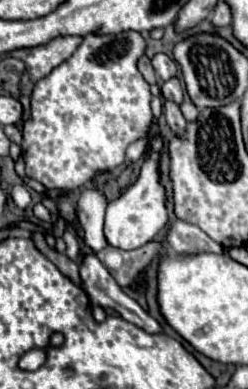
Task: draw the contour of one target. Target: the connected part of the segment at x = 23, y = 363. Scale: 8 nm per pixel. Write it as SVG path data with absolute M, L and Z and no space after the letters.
M33 349L21 357L18 366L22 370L34 371L45 363L46 357L46 349Z

